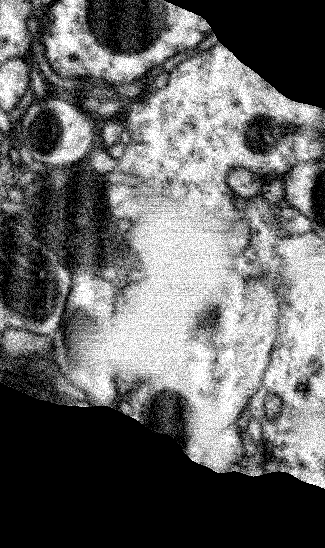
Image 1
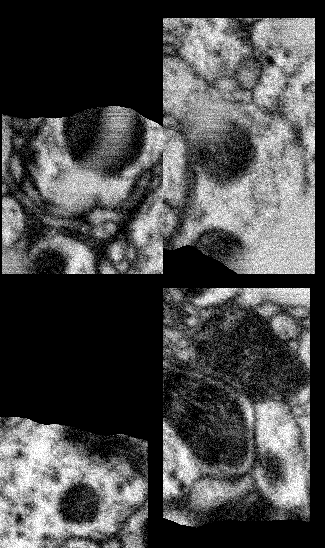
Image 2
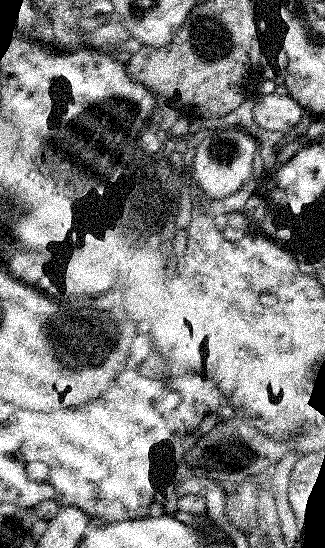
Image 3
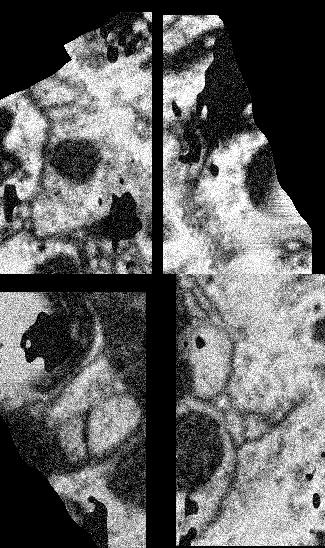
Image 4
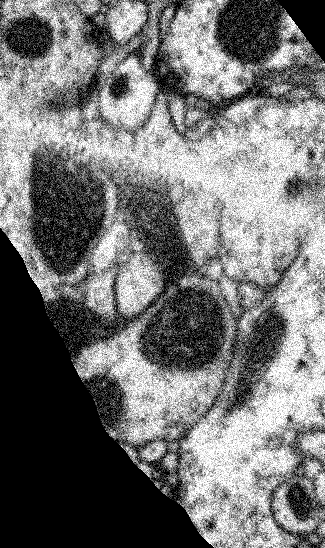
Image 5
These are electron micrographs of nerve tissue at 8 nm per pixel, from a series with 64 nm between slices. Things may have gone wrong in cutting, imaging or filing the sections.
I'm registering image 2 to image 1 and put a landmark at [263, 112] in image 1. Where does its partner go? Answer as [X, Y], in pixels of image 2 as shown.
[79, 479]

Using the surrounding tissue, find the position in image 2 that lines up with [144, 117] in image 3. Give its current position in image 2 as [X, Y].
[168, 363]

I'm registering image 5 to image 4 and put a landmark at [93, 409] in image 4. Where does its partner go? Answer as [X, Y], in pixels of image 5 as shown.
[116, 277]

